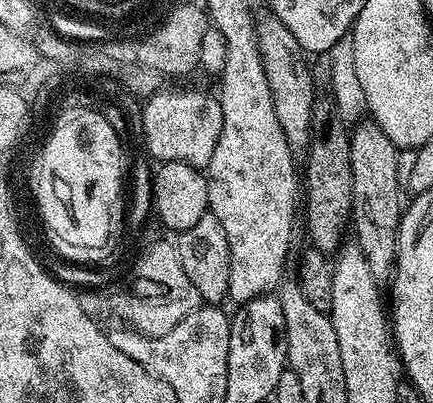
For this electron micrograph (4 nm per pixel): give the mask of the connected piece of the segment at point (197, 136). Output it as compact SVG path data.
M159 91L151 93L145 98L146 106L142 109L142 133L146 136L146 149L155 157L155 162L175 161L176 163L188 163L193 169L205 170L212 159L212 151L216 151L216 143L220 143L220 127L224 127L224 111L220 107L217 96L211 93L165 93Z

